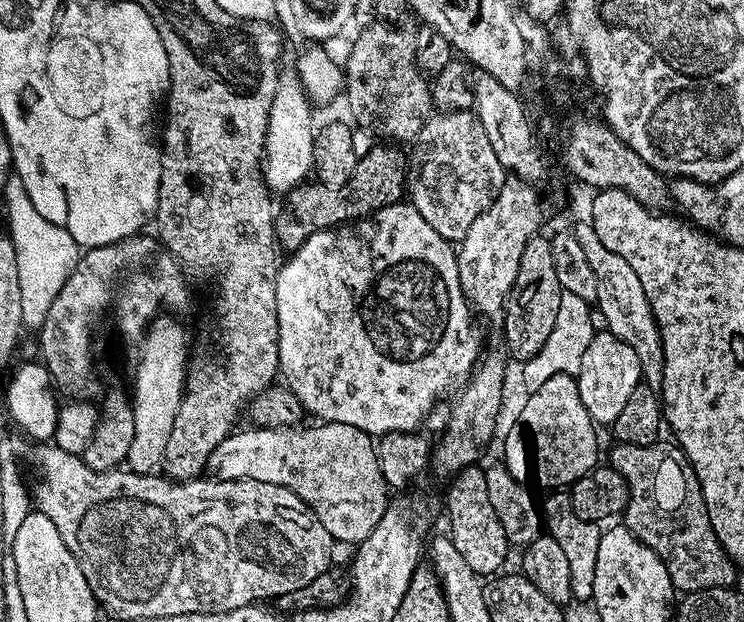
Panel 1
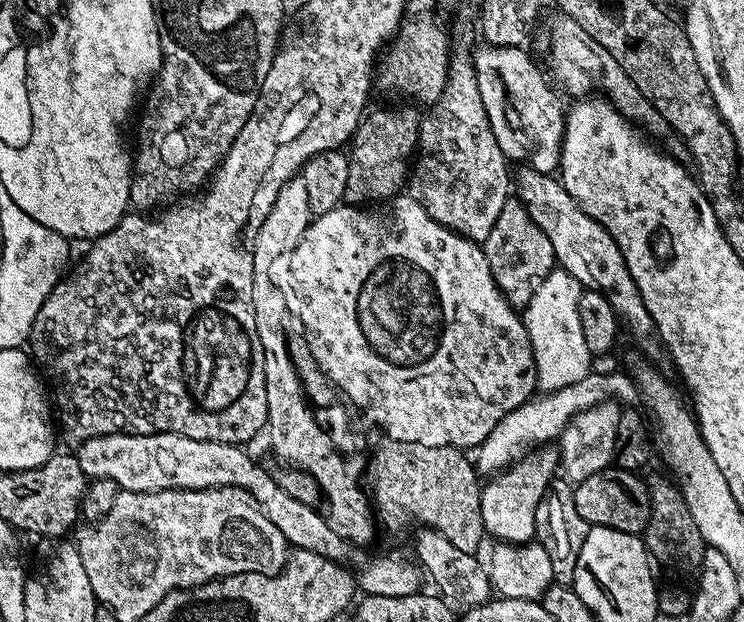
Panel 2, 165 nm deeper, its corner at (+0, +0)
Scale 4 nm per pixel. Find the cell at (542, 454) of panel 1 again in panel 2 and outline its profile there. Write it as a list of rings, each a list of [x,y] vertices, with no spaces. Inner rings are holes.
[[[544,446],[528,452],[507,470],[493,475],[480,489],[480,509],[485,533],[501,544],[529,543],[536,536],[536,512],[548,495],[555,472],[558,472],[557,449]]]

